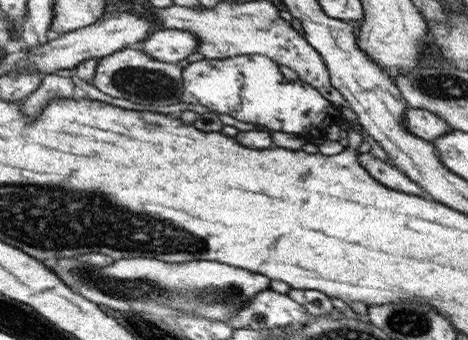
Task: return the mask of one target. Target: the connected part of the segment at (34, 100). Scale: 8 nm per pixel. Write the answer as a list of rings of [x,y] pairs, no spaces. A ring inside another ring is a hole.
[[[53,73],[43,75],[36,90],[24,99],[26,102],[23,104],[28,108],[22,108],[22,112],[34,120],[50,100],[74,98],[76,90],[70,77],[61,77]]]

